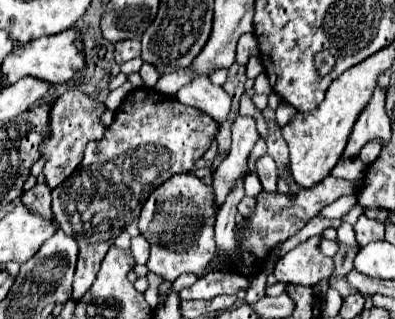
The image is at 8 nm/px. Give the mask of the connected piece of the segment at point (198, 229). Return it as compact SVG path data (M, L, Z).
M191 173L173 175L165 185L159 185L145 201L139 215L139 231L151 243L147 267L151 273L167 281L175 281L181 273L207 273L209 261L217 255L213 239L215 207L213 189Z

